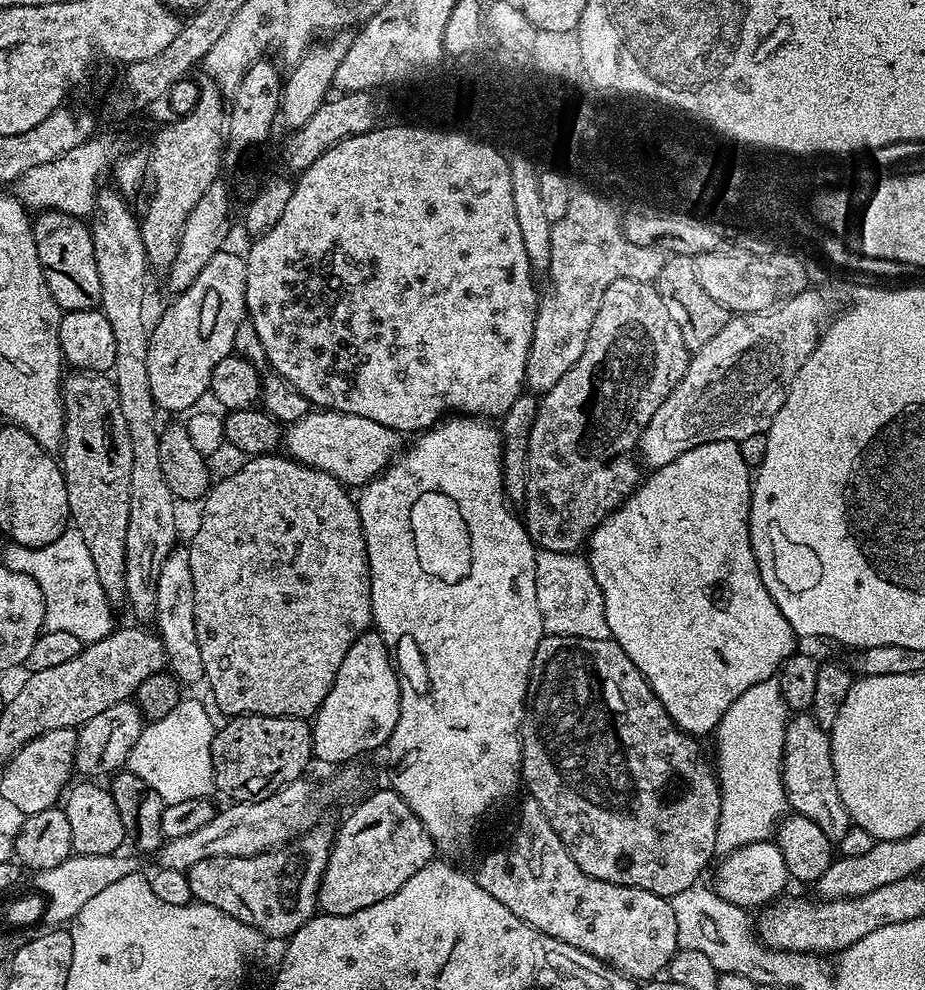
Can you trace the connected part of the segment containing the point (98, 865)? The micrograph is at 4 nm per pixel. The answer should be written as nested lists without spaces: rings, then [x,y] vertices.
[[[121,853],[110,855],[71,855],[58,866],[33,875],[33,887],[44,894],[48,893],[49,902],[47,911],[41,920],[41,925],[47,930],[63,927],[75,919],[82,906],[94,898],[99,891],[118,882],[118,879],[135,875],[138,871],[138,862],[132,856]]]

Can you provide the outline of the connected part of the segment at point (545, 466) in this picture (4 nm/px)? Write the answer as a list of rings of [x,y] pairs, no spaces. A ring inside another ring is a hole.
[[[618,278],[610,282],[610,286],[606,286],[606,294],[602,294],[602,302],[598,302],[598,314],[594,314],[594,326],[590,326],[590,334],[586,338],[586,350],[582,350],[582,358],[578,358],[578,362],[574,362],[574,366],[570,366],[570,370],[566,370],[566,374],[558,378],[558,382],[549,392],[539,397],[536,417],[532,420],[530,446],[528,447],[528,481],[524,495],[526,503],[523,505],[525,508],[524,512],[522,511],[522,519],[528,530],[528,537],[532,539],[537,549],[579,553],[585,547],[588,537],[592,535],[592,530],[599,526],[615,508],[620,507],[630,493],[636,491],[636,485],[642,479],[641,465],[639,463],[636,463],[637,465],[612,463],[619,456],[626,455],[631,448],[633,451],[639,445],[642,430],[646,430],[650,418],[658,414],[658,406],[662,406],[662,402],[675,390],[680,379],[686,374],[689,359],[690,353],[684,345],[679,327],[674,323],[674,317],[670,314],[666,302],[662,302],[655,283],[647,280]]]

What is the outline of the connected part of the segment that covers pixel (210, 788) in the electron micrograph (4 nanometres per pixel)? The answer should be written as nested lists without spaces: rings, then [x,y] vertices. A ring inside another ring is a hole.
[[[182,698],[166,718],[145,723],[134,750],[130,750],[127,771],[138,774],[162,798],[165,805],[186,802],[186,798],[211,797],[216,788],[212,776],[212,739],[217,725],[212,724],[208,712],[196,700]]]

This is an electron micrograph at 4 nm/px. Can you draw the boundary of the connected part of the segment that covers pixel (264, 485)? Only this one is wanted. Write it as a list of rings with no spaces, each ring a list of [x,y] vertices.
[[[269,454],[266,456],[254,456],[243,461],[237,472],[232,472],[229,476],[224,476],[220,481],[213,483],[209,487],[207,496],[203,497],[202,505],[204,509],[200,512],[200,525],[196,528],[196,533],[192,536],[192,541],[186,544],[188,557],[190,558],[190,574],[194,578],[194,626],[198,630],[198,650],[202,650],[202,666],[204,667],[204,680],[208,688],[212,691],[212,696],[216,699],[216,704],[225,713],[225,717],[234,716],[298,716],[301,718],[315,717],[316,711],[322,706],[326,694],[330,694],[330,686],[334,686],[334,678],[338,678],[338,666],[342,666],[342,658],[346,658],[346,650],[354,646],[354,642],[364,632],[373,627],[372,623],[372,575],[368,565],[368,551],[366,550],[366,538],[364,537],[364,527],[360,521],[360,509],[347,487],[335,480],[330,474],[326,474],[317,468],[311,468],[305,464],[298,463],[297,460],[289,458],[284,454]]]

